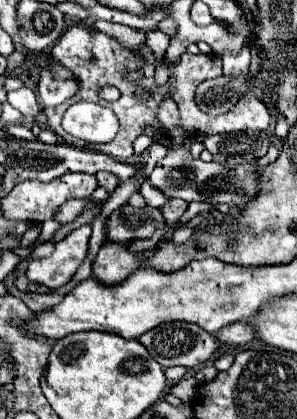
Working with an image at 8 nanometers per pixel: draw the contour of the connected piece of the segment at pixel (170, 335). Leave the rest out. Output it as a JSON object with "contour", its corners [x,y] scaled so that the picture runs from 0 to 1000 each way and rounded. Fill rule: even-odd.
{"contour":[[[545,771],[485,800],[465,804],[465,814],[498,833],[498,842],[559,881],[579,871],[620,871],[620,876],[660,876],[673,866],[694,866],[721,838],[741,828],[741,814],[727,814],[721,800],[687,790],[673,776],[653,771]]]}

